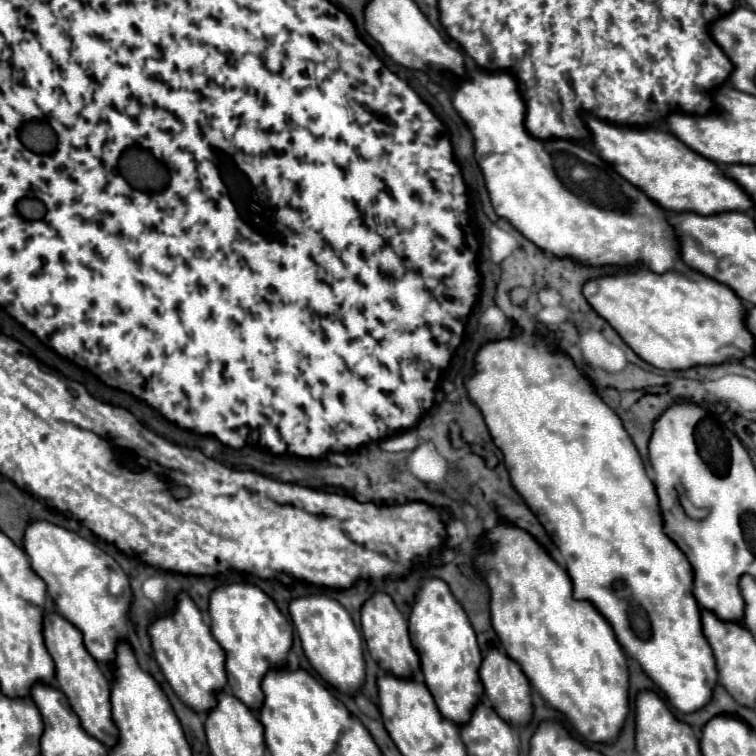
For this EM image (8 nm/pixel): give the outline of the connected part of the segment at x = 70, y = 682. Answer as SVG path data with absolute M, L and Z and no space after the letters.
M48 613L44 617L44 639L46 639L46 649L52 655L56 663L56 681L60 691L68 697L72 709L82 721L82 727L88 735L104 743L108 749L112 749L118 743L118 729L112 721L110 713L110 679L100 669L96 659L86 651L82 635L76 627L72 627L70 621L66 621L58 613Z

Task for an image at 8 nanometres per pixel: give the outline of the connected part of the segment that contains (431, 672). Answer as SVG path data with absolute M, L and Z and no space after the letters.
M424 579L410 613L410 639L420 655L426 687L430 689L440 713L454 723L468 723L474 707L484 697L484 685L478 669L482 653L476 633L462 609L442 579Z

